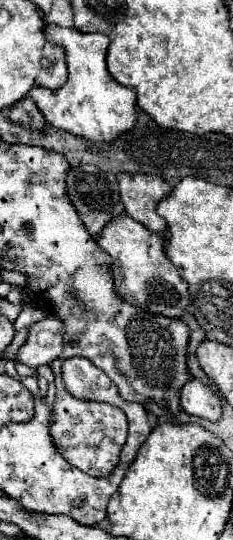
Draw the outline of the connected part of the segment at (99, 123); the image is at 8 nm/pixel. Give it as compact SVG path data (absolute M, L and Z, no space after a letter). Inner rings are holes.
M46 23L44 35L52 45L64 47L68 65L68 81L60 89L32 87L28 93L44 119L56 129L92 141L112 141L120 133L130 131L136 121L136 93L110 77L106 69L108 37L104 33L82 33L76 27L60 27L56 23Z

